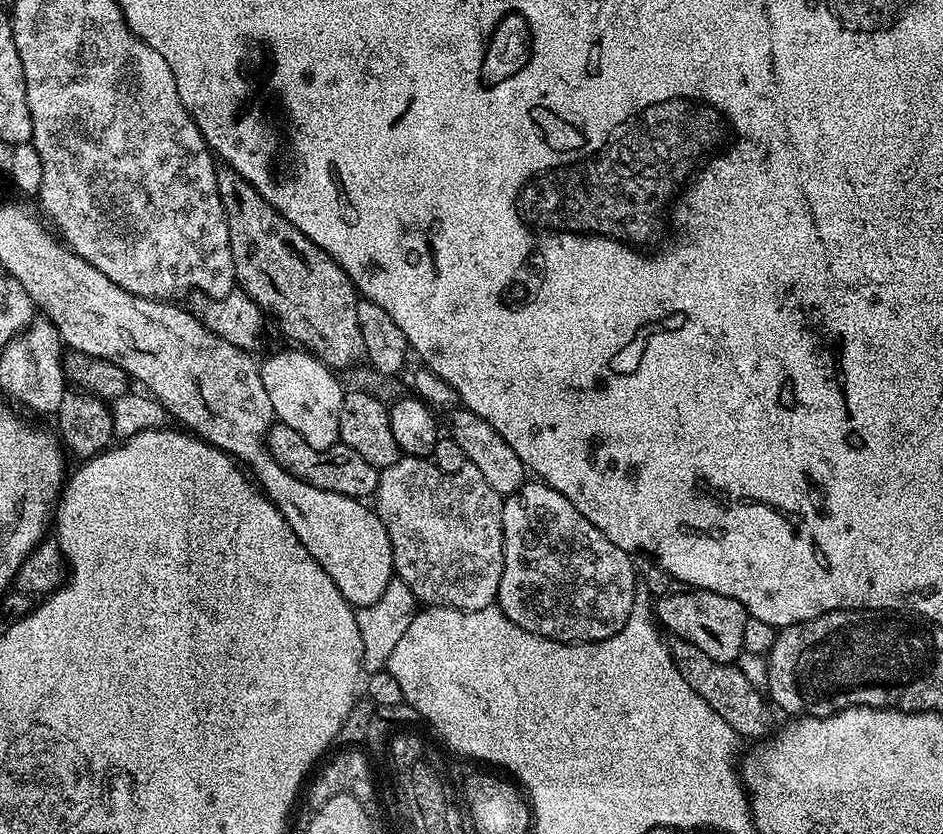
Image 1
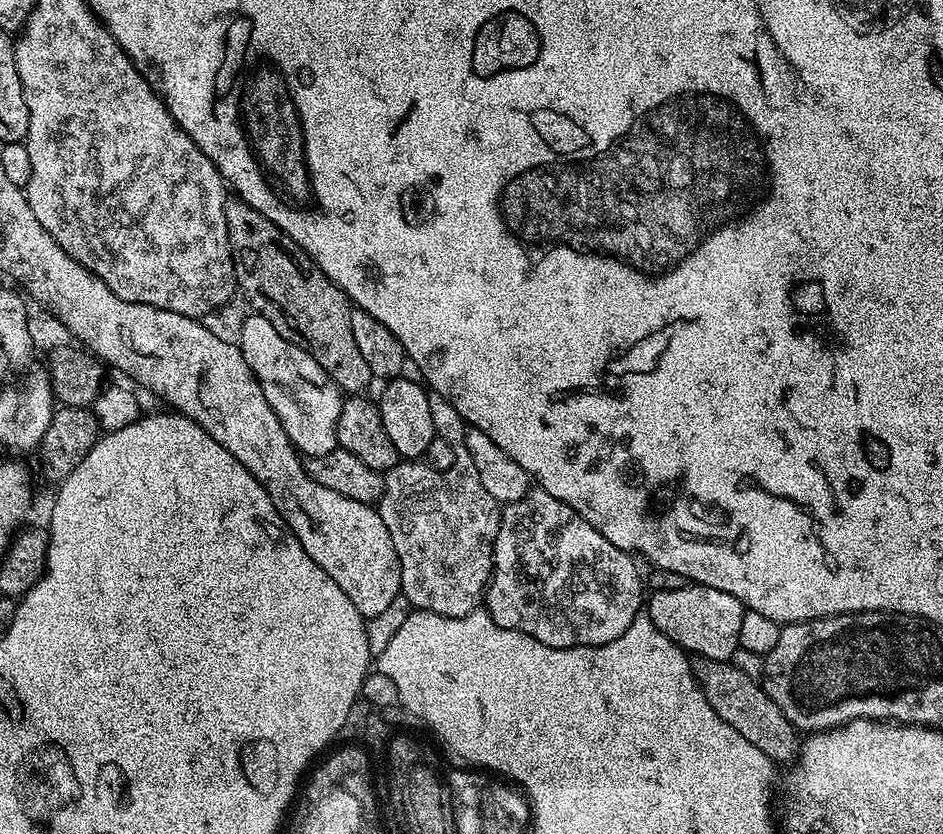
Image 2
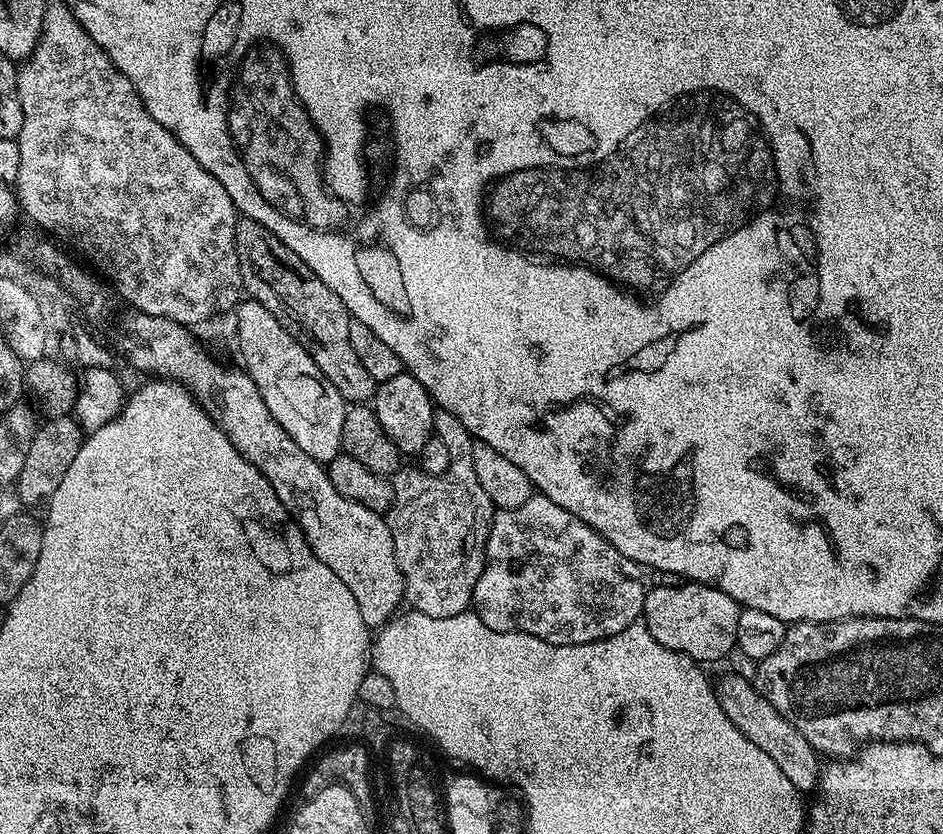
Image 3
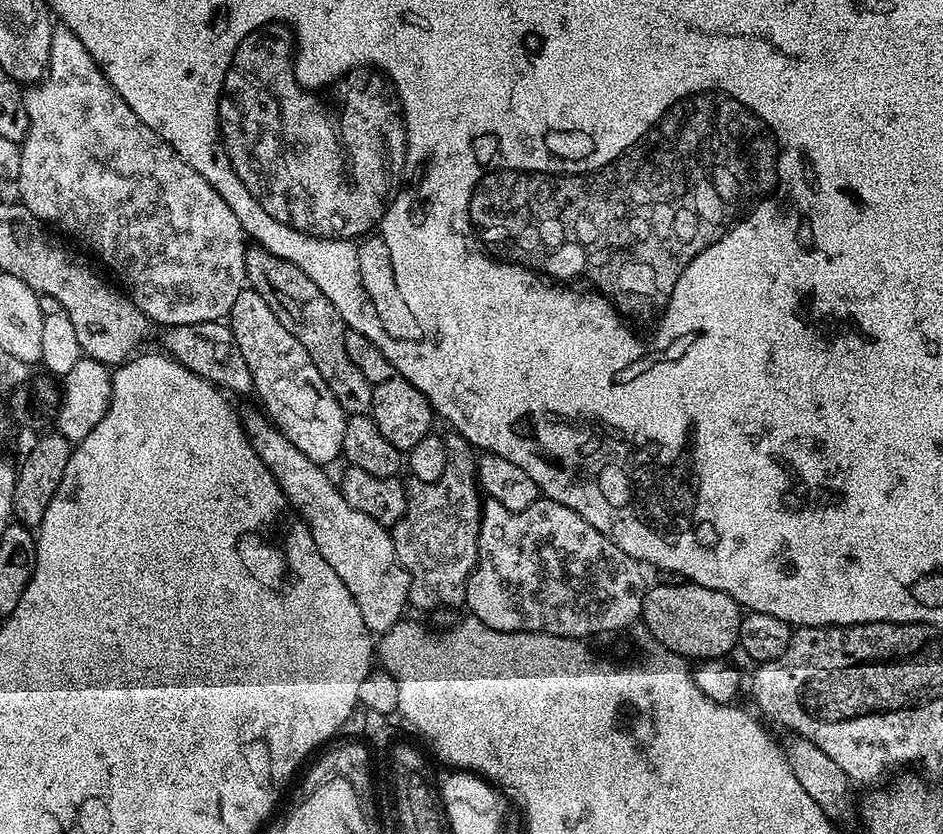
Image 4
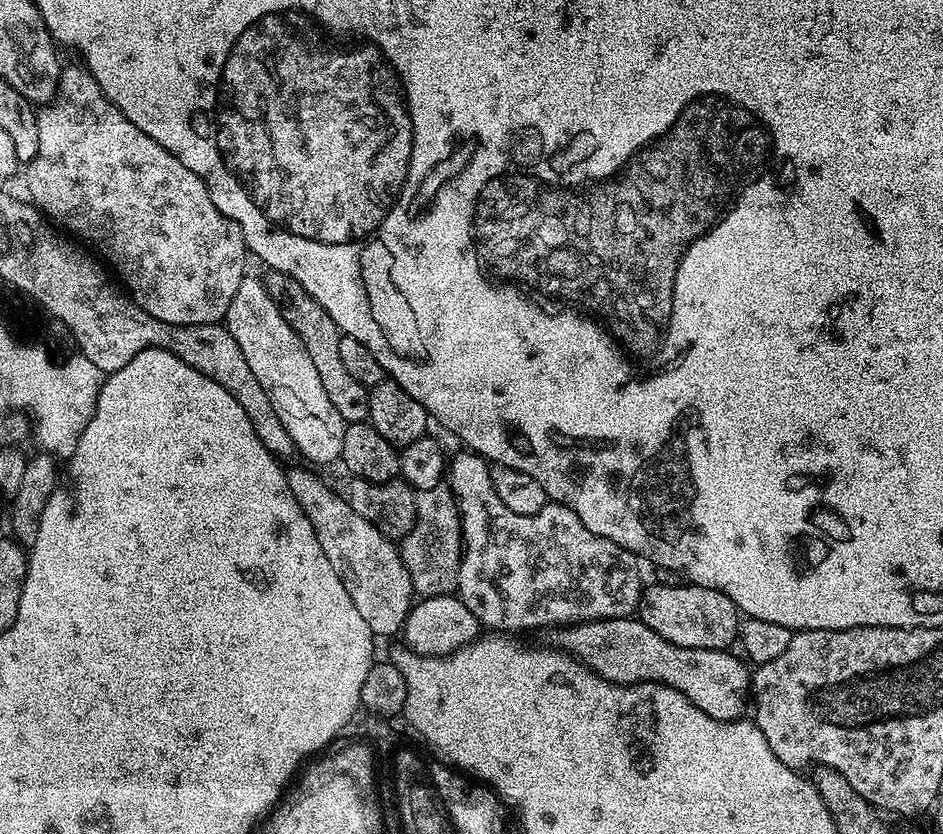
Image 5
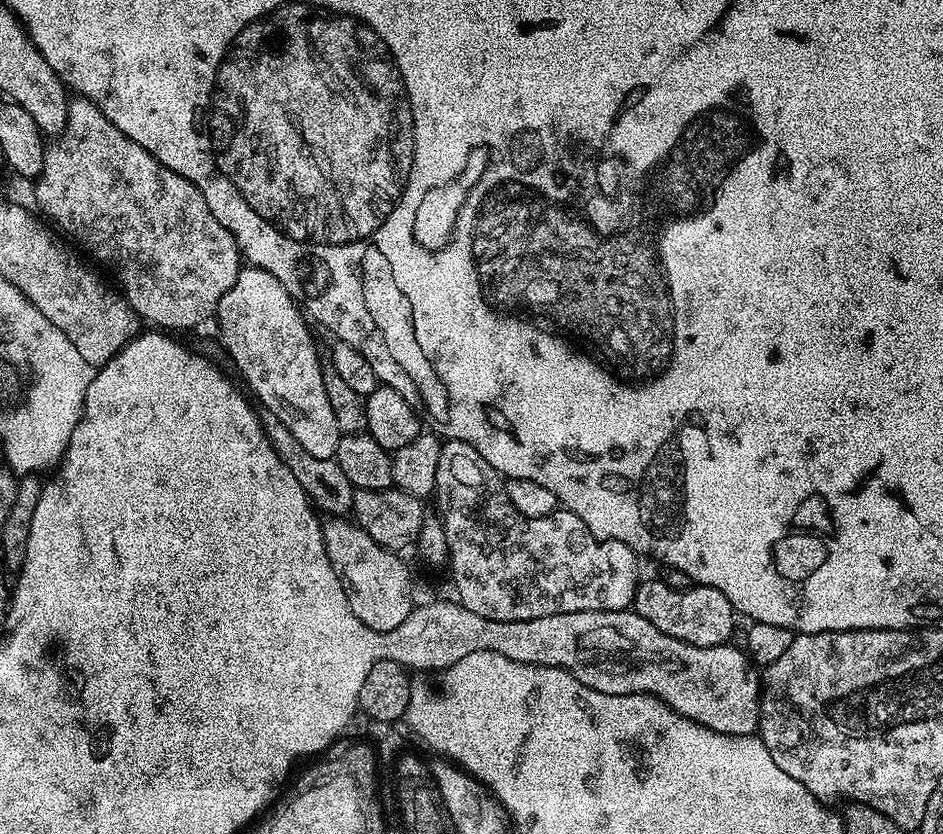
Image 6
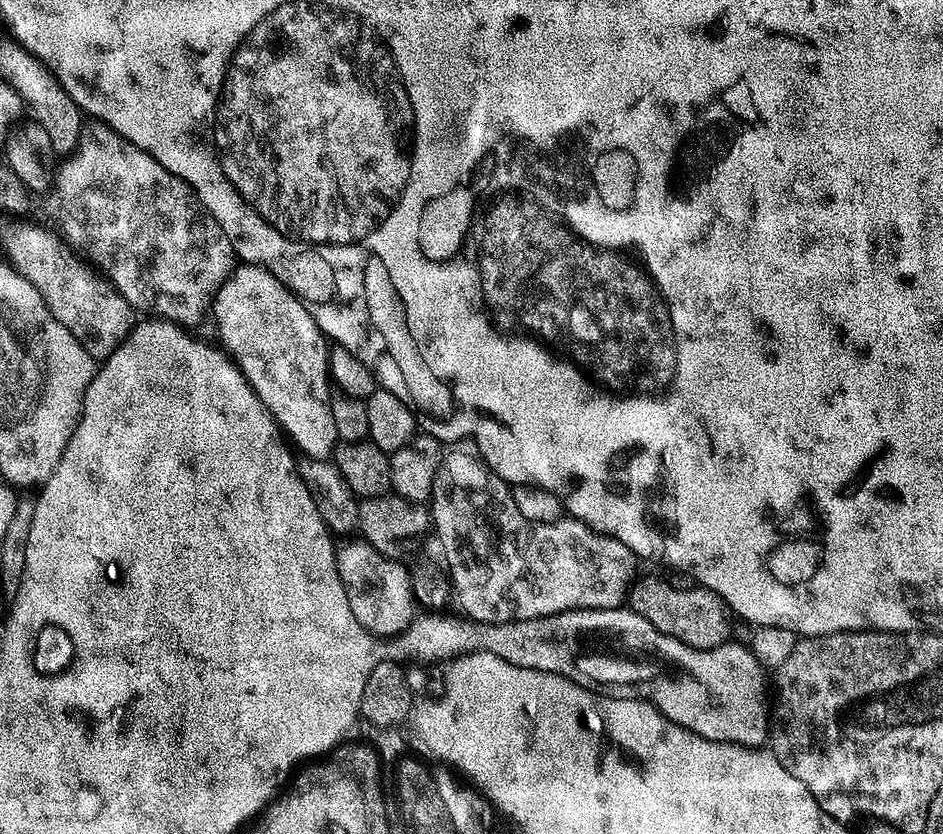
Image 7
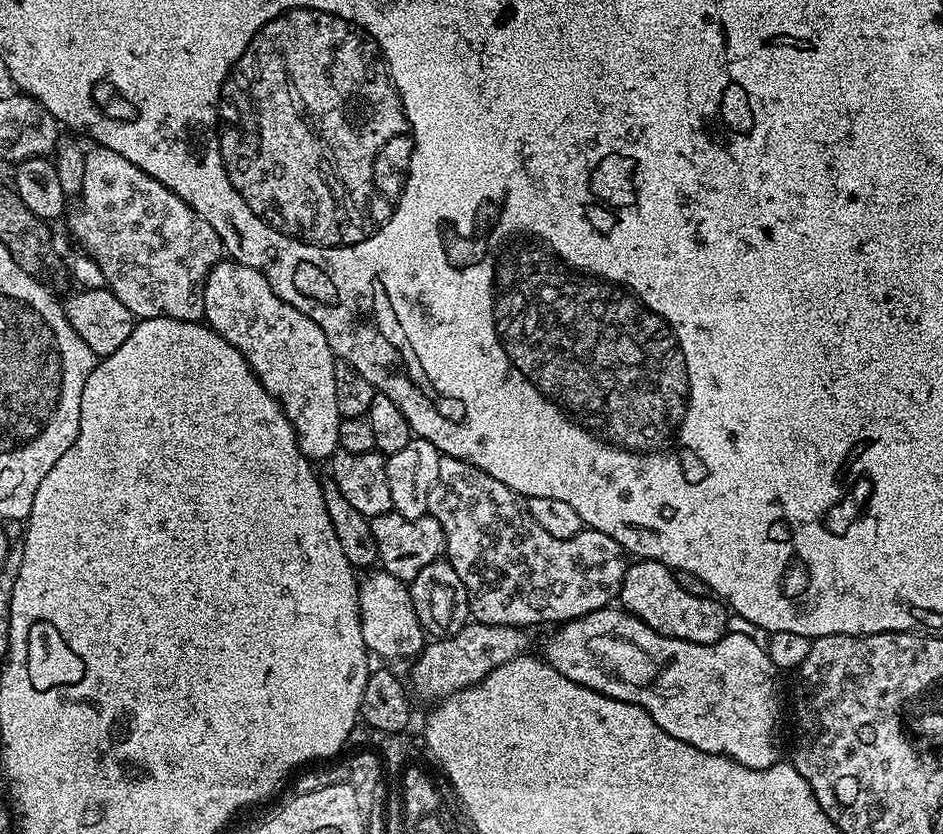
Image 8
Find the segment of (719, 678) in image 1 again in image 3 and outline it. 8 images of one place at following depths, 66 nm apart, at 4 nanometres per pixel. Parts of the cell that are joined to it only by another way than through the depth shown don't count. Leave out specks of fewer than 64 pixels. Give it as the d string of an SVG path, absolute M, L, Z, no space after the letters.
M733 674L725 675L720 681L715 681L714 687L718 706L722 706L726 718L730 718L730 722L734 722L734 726L738 726L738 730L742 730L742 734L746 734L746 738L754 742L754 746L766 750L766 754L774 758L778 770L782 770L782 774L786 774L786 778L794 782L801 794L815 793L822 771L822 760L815 746L804 737L802 730L798 730L798 726L794 726L794 722L782 718L782 714L778 714L778 710L774 710L770 702L766 702L753 681Z

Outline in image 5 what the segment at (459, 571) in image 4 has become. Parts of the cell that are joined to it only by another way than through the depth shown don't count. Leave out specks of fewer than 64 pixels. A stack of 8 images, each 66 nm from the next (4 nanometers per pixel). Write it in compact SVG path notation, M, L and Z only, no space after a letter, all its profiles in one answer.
M441 486L416 492L416 521L399 541L400 557L410 574L412 591L417 597L446 595L456 592L460 559L464 553L464 536L460 532L460 511L452 489Z

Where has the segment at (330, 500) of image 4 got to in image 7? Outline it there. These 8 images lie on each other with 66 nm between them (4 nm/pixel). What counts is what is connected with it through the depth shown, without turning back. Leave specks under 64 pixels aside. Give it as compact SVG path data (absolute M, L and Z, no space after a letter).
M359 543L341 547L336 554L336 565L346 586L350 610L354 610L354 618L358 618L364 631L378 637L399 636L411 626L418 612L418 605L412 597L409 569L401 561L378 554L374 546Z

